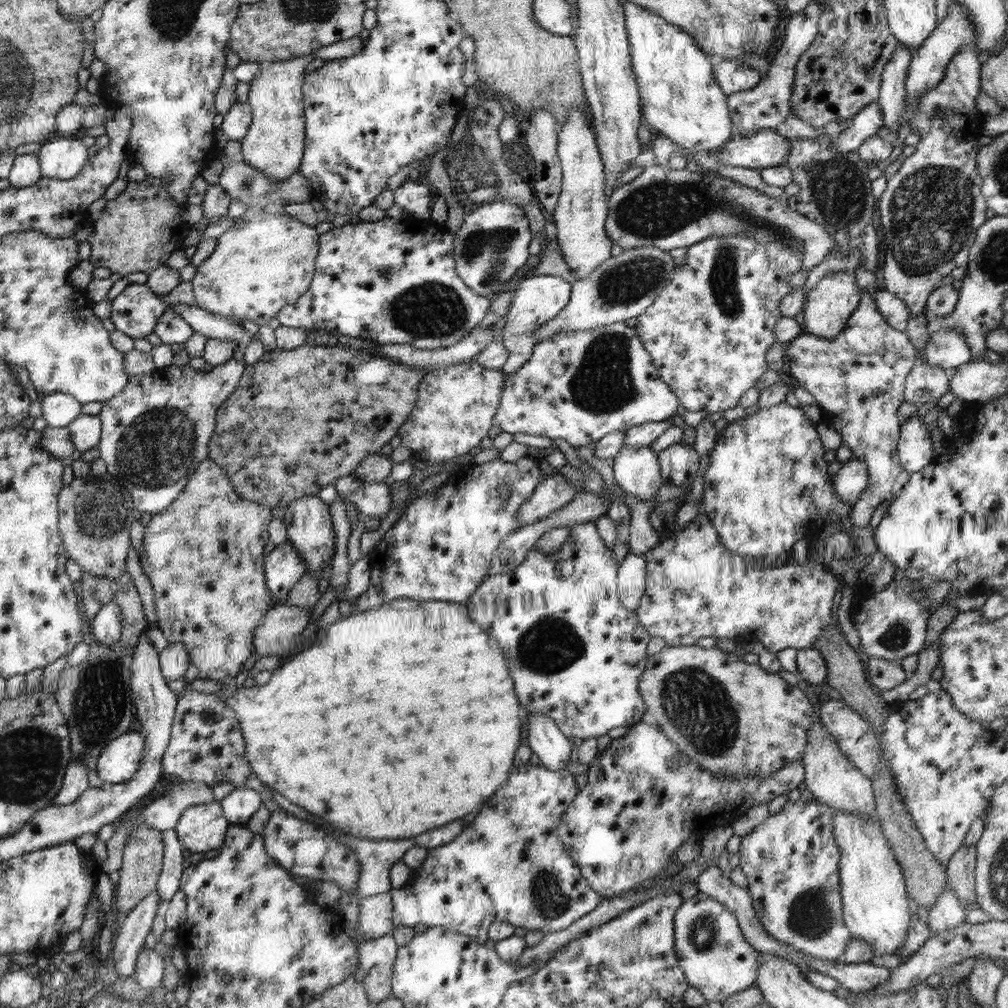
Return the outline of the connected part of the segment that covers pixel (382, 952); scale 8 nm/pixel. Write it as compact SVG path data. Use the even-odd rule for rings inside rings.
M393 935L362 939L357 944L358 966L364 970L362 984L372 1002L382 1002L391 996L391 982L399 944Z

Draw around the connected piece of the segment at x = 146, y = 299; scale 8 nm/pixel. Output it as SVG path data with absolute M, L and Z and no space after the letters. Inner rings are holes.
M131 282L111 302L112 311L109 318L114 323L115 329L123 332L128 337L134 338L134 341L155 332L154 326L159 324L159 320L168 307L167 304L162 302L161 297L152 292L151 288L148 288L148 285Z

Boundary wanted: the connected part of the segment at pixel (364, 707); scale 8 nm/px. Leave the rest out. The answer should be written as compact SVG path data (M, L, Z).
M394 600L371 611L340 617L331 625L318 630L316 642L318 644L314 644L314 648L300 652L282 667L272 671L272 677L266 685L255 685L250 688L244 685L238 687L236 684L224 685L214 693L234 709L241 723L246 743L245 755L253 772L264 784L278 791L292 804L297 804L312 819L326 821L352 836L368 840L412 839L432 828L454 823L456 818L464 816L468 819L475 815L509 778L518 751L516 748L520 746L520 703L514 694L508 662L504 664L501 644L491 633L471 619L466 604Z

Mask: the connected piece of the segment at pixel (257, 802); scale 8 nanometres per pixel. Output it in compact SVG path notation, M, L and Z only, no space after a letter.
M235 788L219 803L222 805L224 816L232 825L244 826L248 820L263 806L264 800L255 789Z

